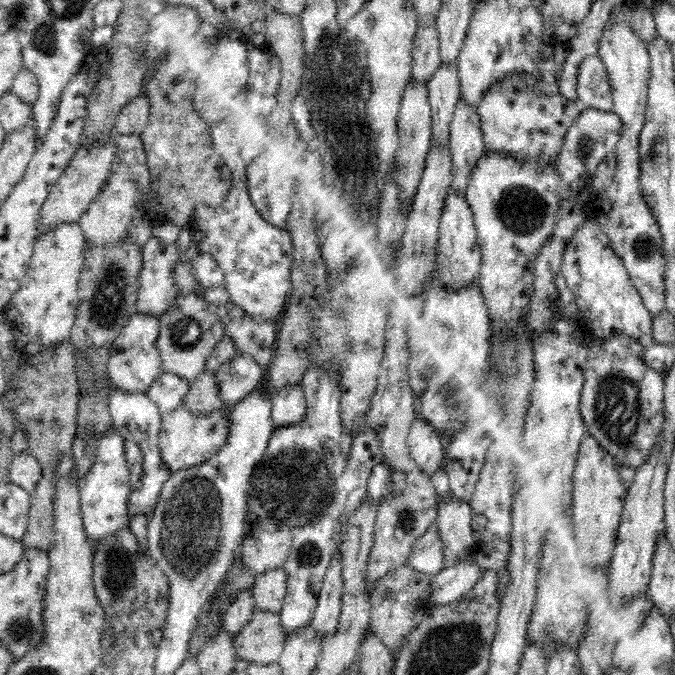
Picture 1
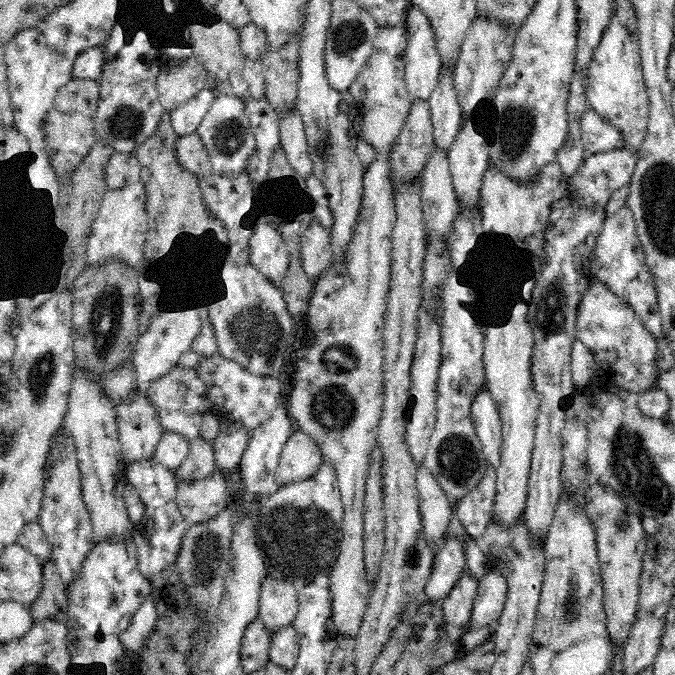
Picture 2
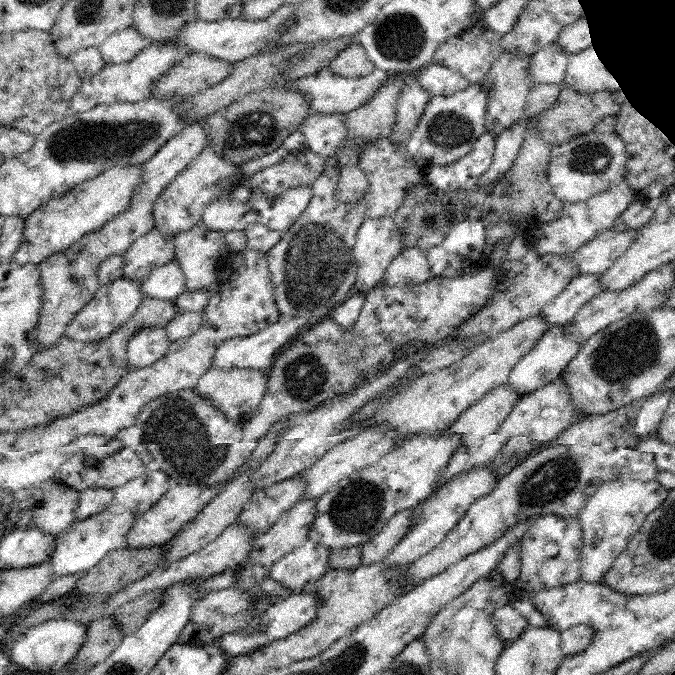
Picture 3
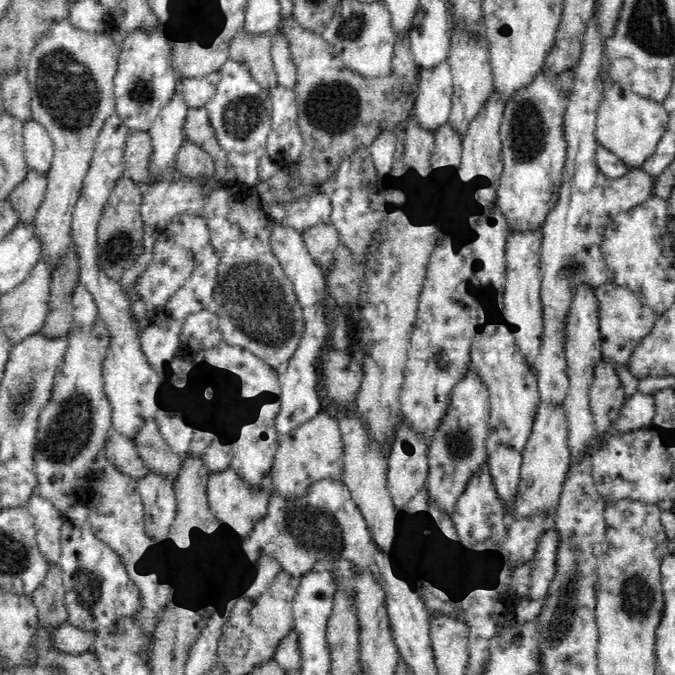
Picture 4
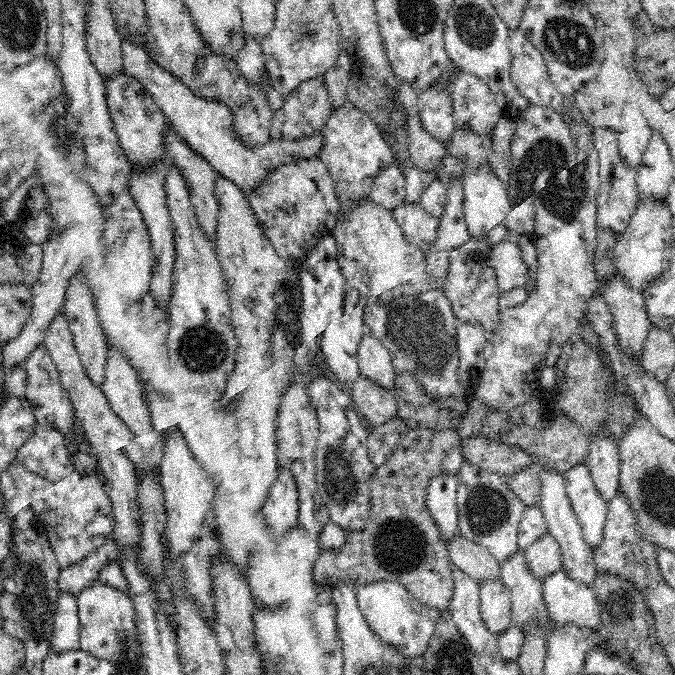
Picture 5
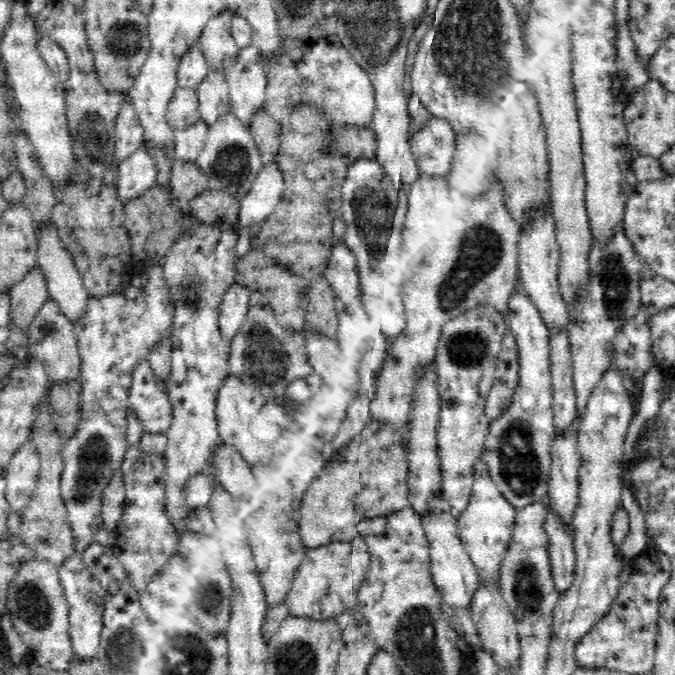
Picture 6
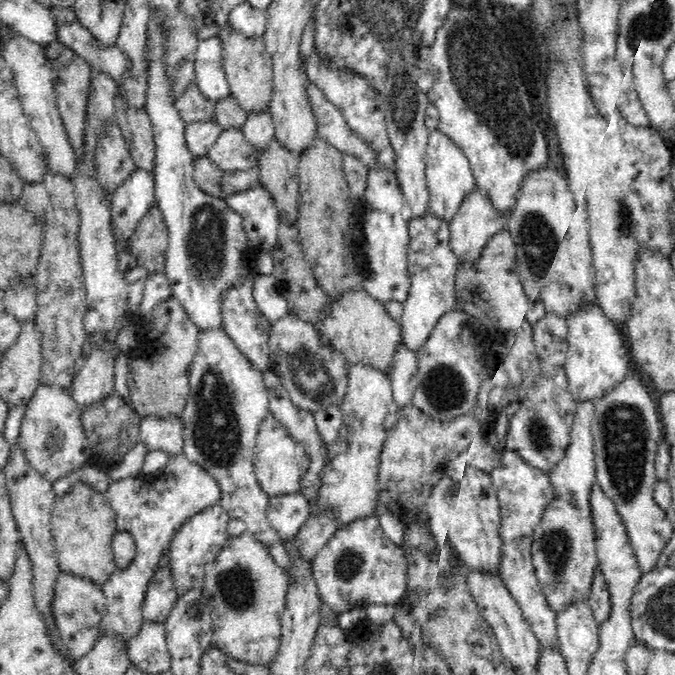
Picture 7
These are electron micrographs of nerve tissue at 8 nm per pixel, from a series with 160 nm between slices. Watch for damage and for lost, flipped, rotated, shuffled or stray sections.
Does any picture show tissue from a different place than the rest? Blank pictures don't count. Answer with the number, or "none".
none

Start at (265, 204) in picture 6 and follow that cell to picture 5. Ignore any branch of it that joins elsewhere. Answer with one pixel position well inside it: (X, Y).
(440, 495)

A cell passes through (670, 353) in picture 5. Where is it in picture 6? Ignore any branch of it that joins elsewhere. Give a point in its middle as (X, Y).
(32, 292)

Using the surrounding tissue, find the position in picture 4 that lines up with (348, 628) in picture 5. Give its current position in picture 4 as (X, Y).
(406, 47)

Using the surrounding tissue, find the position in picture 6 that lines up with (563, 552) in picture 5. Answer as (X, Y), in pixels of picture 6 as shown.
(166, 101)

